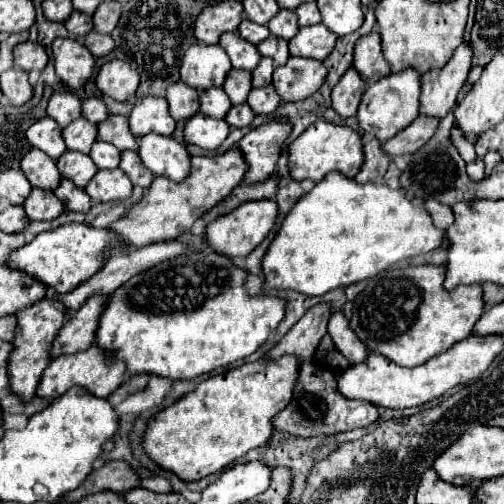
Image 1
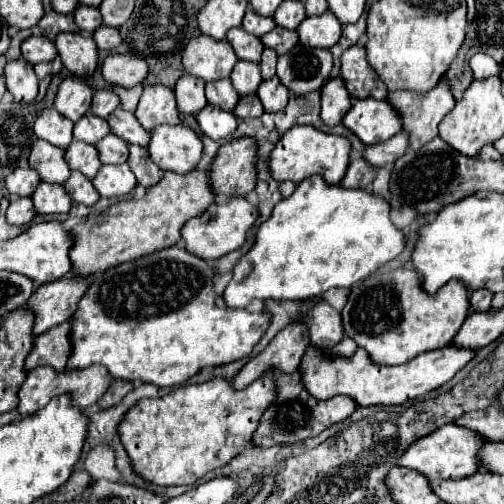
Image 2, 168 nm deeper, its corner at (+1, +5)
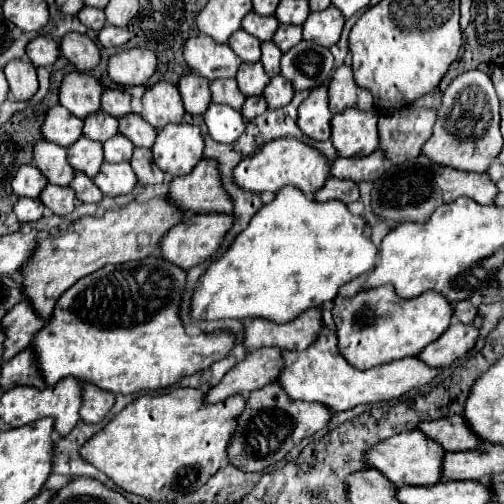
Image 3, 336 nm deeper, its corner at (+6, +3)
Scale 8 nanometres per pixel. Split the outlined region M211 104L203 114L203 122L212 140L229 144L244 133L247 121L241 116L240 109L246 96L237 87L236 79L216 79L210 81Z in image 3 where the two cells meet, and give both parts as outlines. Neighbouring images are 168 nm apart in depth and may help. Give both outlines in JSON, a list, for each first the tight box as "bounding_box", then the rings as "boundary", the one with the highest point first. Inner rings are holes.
[{"bounding_box":[209,79,246,111],"boundary":[[[216,79],[210,81],[209,90],[211,103],[228,105],[239,111],[246,100],[246,96],[237,87],[236,79]]]},{"bounding_box":[203,103,247,144],"boundary":[[[211,103],[203,114],[203,122],[208,128],[212,140],[221,144],[229,144],[244,133],[247,121],[240,111],[229,108],[228,105]]]}]

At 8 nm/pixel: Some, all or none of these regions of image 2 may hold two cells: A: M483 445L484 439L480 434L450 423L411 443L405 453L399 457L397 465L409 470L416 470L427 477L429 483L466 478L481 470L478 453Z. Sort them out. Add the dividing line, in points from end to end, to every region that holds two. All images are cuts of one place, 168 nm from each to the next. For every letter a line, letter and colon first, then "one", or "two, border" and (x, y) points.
A: one

